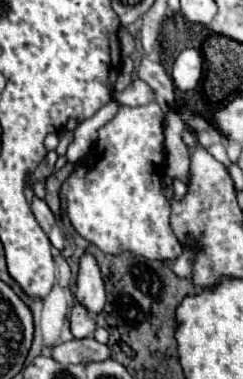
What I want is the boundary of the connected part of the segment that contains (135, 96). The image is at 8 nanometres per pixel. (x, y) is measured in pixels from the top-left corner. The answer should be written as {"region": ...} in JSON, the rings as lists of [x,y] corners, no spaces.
{"region":[[[136,79],[124,91],[114,93],[114,101],[118,101],[120,105],[130,105],[130,107],[148,105],[148,101],[154,101],[154,91],[148,83]]]}

